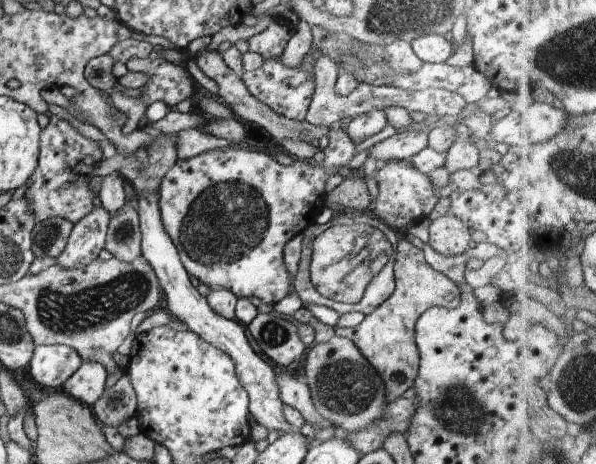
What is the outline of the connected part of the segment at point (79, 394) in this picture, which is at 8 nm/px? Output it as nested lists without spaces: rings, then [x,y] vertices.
[[[84,362],[64,382],[61,390],[87,407],[92,407],[105,392],[107,369],[99,363]]]

